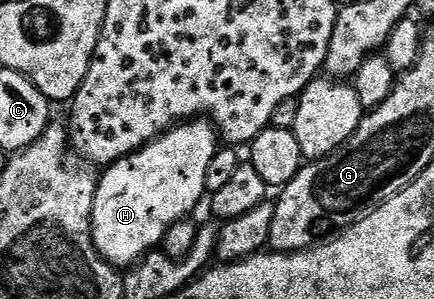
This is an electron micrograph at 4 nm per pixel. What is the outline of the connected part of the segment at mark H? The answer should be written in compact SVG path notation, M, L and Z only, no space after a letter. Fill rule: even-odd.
M184 120L171 127L165 134L142 146L126 158L118 158L98 175L95 199L91 213L91 235L95 250L105 261L116 268L132 266L138 258L156 249L162 243L165 232L182 218L194 215L199 201L204 201L205 171L217 149L217 132L207 120Z

